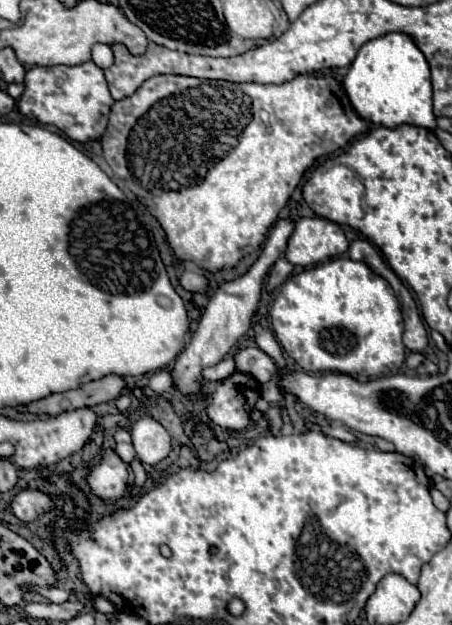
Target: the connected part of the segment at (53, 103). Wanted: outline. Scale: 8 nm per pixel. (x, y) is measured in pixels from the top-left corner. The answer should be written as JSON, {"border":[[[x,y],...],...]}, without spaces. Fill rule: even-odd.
{"border":[[[93,61],[77,67],[31,67],[25,75],[25,91],[17,99],[17,111],[43,125],[55,125],[71,141],[91,143],[99,141],[107,127],[107,115],[113,105],[113,97],[107,89],[103,69]]]}

